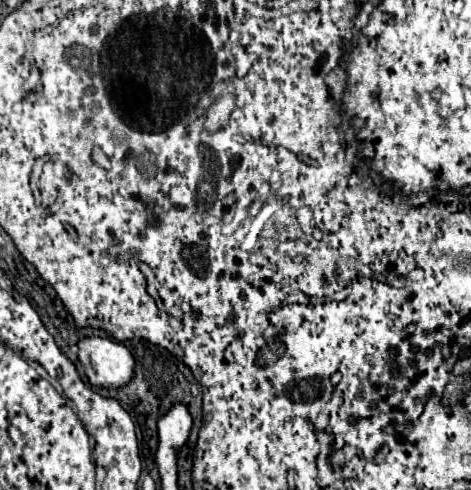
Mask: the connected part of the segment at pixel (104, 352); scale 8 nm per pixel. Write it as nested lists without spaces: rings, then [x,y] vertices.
[[[85,338],[79,342],[79,362],[93,386],[121,388],[133,378],[131,352],[111,338]]]

